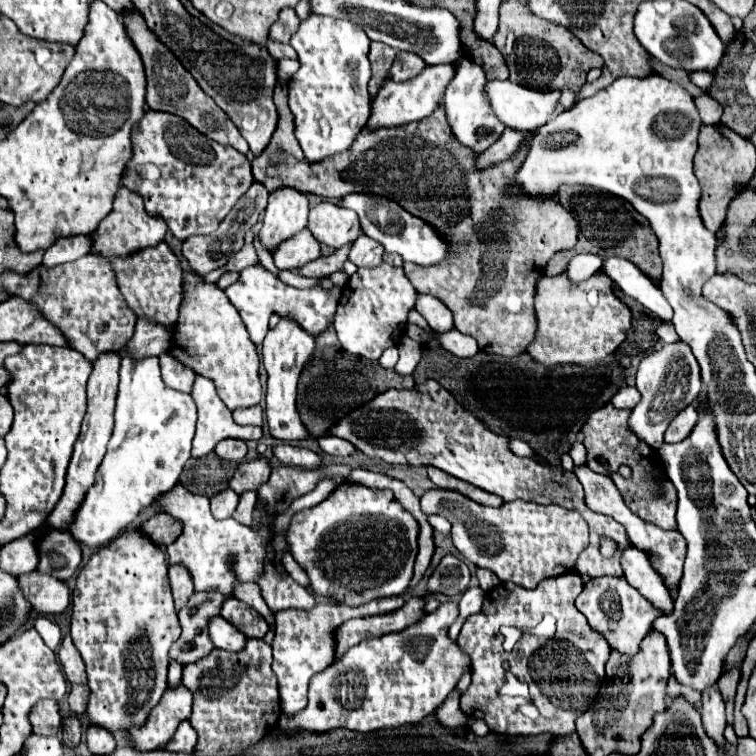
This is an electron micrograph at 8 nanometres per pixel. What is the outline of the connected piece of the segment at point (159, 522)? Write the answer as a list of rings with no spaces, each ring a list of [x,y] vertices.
[[[155,514],[139,530],[147,538],[151,538],[153,544],[157,544],[159,548],[165,548],[171,542],[175,542],[175,538],[181,534],[181,524],[173,518],[169,518],[167,514]]]

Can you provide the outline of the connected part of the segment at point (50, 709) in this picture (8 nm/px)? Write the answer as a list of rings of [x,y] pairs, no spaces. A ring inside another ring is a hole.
[[[53,700],[39,702],[33,708],[33,734],[37,736],[53,736],[61,728],[61,716],[59,716],[59,706]]]

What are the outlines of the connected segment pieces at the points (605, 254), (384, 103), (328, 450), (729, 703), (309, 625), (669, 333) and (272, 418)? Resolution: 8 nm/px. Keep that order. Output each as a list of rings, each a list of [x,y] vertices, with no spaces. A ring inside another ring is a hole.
[[[569,186],[569,190],[561,190],[561,194],[557,198],[563,206],[569,206],[569,212],[579,222],[579,242],[573,250],[557,252],[549,260],[549,266],[545,268],[547,276],[561,274],[575,254],[589,252],[589,254],[599,256],[601,260],[607,260],[611,256],[625,258],[625,260],[633,262],[635,266],[639,266],[641,272],[645,272],[655,284],[659,284],[659,280],[661,280],[659,240],[657,240],[649,220],[643,214],[639,214],[627,200],[617,198],[609,192],[601,192],[601,190],[593,190],[593,188],[585,188],[585,186],[583,188]]]
[[[441,64],[441,66],[427,66],[417,78],[411,78],[409,82],[393,82],[387,78],[375,98],[371,100],[371,116],[369,116],[369,130],[379,130],[379,128],[393,128],[393,126],[403,126],[417,122],[421,118],[427,118],[441,102],[443,102],[443,92],[445,86],[453,78],[453,66],[451,64]]]
[[[325,436],[325,438],[319,438],[319,446],[325,454],[331,454],[331,456],[339,456],[339,458],[347,458],[351,456],[357,448],[351,444],[351,442],[345,442],[343,438],[337,438],[337,436]]]
[[[731,668],[731,670],[723,670],[721,678],[717,680],[717,686],[721,690],[721,696],[725,700],[725,708],[727,708],[727,722],[733,722],[733,698],[735,698],[735,690],[739,684],[739,670]]]
[[[401,596],[379,598],[357,608],[349,608],[337,602],[319,602],[311,610],[281,610],[275,614],[275,638],[273,638],[273,672],[279,680],[281,712],[297,714],[307,706],[307,686],[313,674],[323,672],[333,660],[333,630],[351,618],[367,618],[377,614],[389,614],[405,604]]]
[[[661,322],[661,324],[659,324],[659,328],[657,328],[657,336],[659,336],[663,342],[667,342],[667,344],[671,344],[671,342],[677,342],[677,340],[679,340],[679,336],[677,336],[677,332],[675,332],[673,322]]]
[[[283,316],[279,320],[279,324],[275,328],[271,328],[263,340],[263,366],[267,370],[267,424],[269,430],[275,438],[281,440],[301,440],[307,438],[309,434],[305,434],[305,426],[299,420],[297,408],[295,408],[295,388],[297,388],[297,380],[299,374],[303,370],[303,364],[307,362],[307,358],[311,356],[315,348],[315,340],[311,334],[307,334],[305,330],[301,330],[301,326]]]

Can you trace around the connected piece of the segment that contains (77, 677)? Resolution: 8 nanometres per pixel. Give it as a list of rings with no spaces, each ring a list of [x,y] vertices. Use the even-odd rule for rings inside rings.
[[[67,636],[61,644],[59,644],[59,662],[63,666],[63,672],[67,676],[69,682],[87,682],[85,678],[85,664],[81,662],[81,654],[75,648],[73,640]]]

